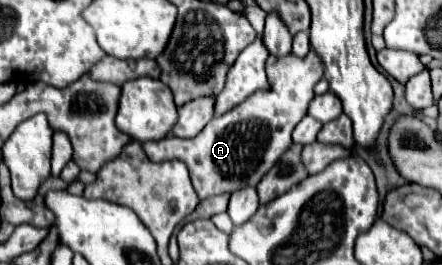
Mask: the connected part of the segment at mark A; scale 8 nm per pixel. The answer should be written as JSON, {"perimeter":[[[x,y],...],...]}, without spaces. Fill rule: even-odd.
{"perimeter":[[[313,51],[305,59],[297,59],[297,55],[293,53],[285,55],[285,59],[269,55],[265,69],[269,89],[255,91],[253,95],[249,95],[249,99],[233,107],[233,111],[215,117],[193,139],[169,135],[161,141],[143,143],[143,149],[149,159],[185,161],[199,199],[207,199],[211,195],[221,193],[233,193],[245,185],[257,185],[261,177],[277,163],[281,153],[285,153],[285,149],[291,145],[291,133],[295,125],[307,115],[307,105],[313,99],[313,87],[323,77],[321,59],[317,59]]]}

